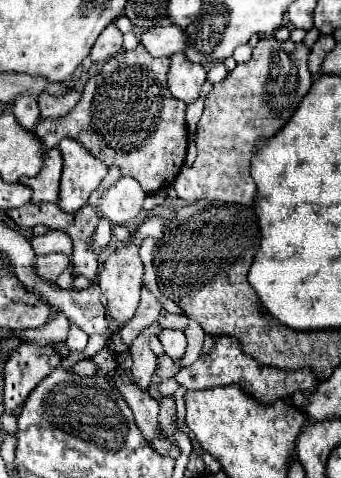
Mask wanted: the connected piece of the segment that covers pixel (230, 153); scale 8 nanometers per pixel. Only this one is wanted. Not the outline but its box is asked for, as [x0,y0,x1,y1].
[173,37,313,205]

